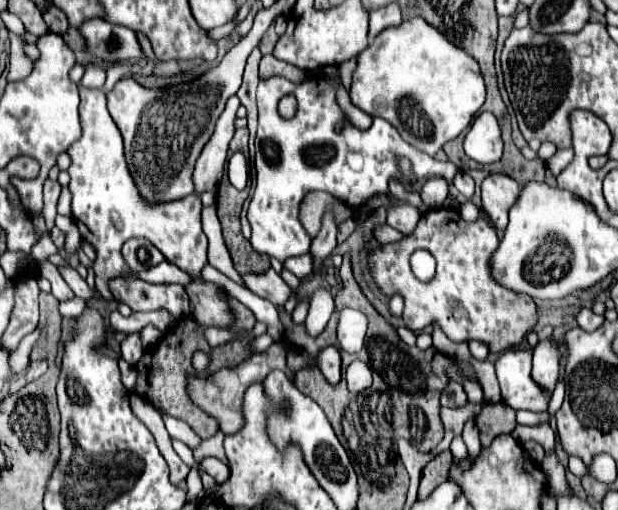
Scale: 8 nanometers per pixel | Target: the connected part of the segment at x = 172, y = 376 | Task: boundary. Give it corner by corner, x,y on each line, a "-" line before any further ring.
185,316
185,318
177,320
177,328
173,332
169,332
169,336
163,336
159,346
143,352
141,360
135,364
137,386
135,386
133,392
143,396
145,400
149,400
157,410
167,412
169,416
187,422
205,440
205,438
211,438
219,430
219,420
211,418
197,404
193,404
191,398
189,398
189,390
187,390
189,380
193,376
199,378
199,374
191,368
193,352
195,350
213,350
207,344
207,338
203,336
203,330
205,330
205,326
195,322
191,316

